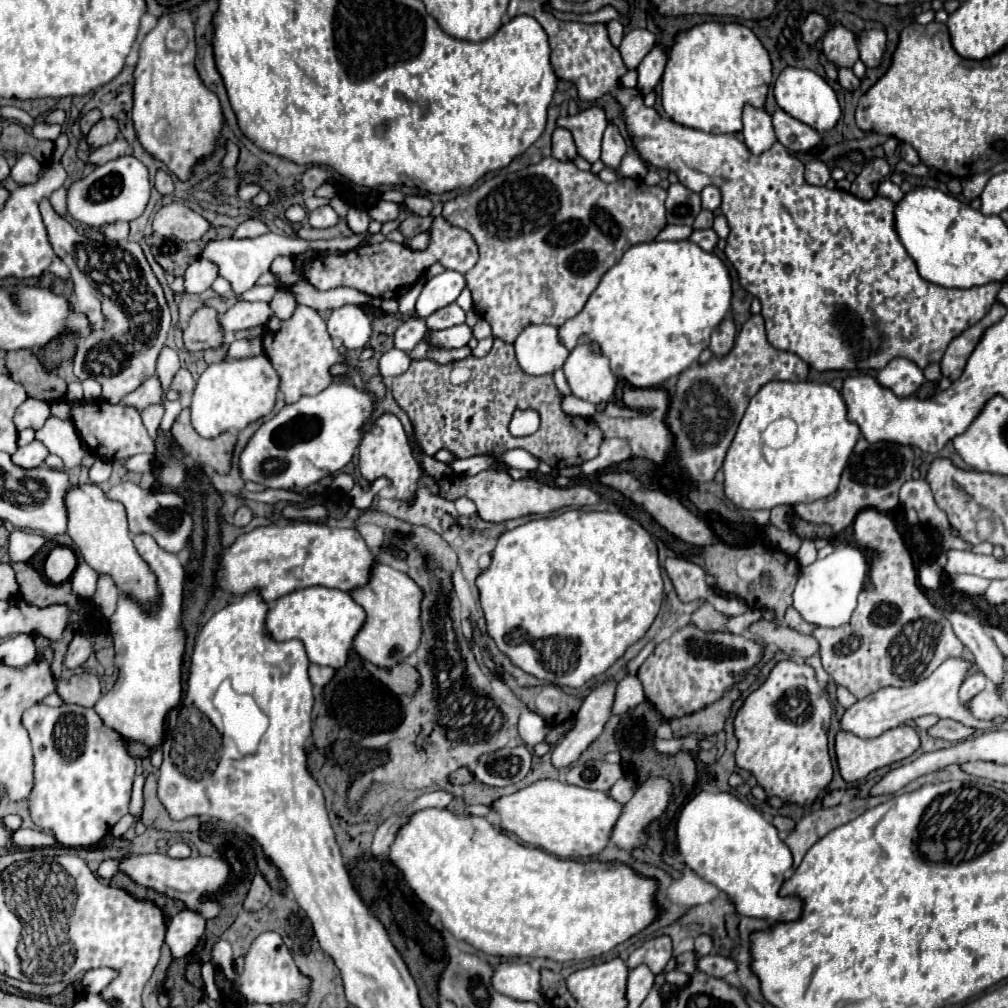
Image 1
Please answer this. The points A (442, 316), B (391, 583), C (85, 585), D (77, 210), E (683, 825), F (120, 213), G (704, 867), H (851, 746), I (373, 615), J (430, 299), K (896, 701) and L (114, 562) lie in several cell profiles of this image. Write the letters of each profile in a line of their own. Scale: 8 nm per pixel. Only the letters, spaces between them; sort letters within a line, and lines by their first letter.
A
B I
C
D F
E G
H
J
K
L

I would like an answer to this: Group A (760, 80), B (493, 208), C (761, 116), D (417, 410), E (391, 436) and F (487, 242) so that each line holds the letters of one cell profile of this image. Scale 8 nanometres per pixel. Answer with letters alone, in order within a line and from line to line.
A
B F
C
D
E

